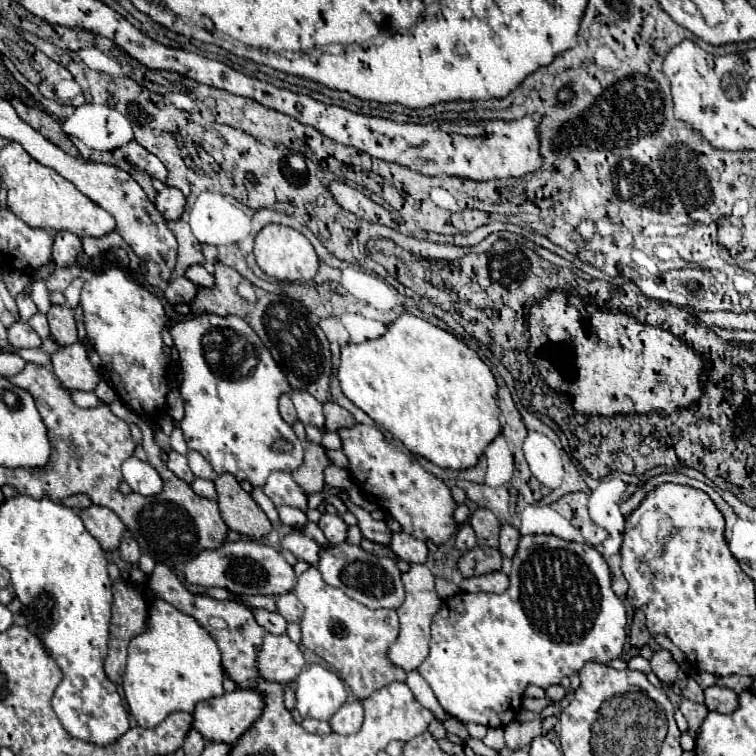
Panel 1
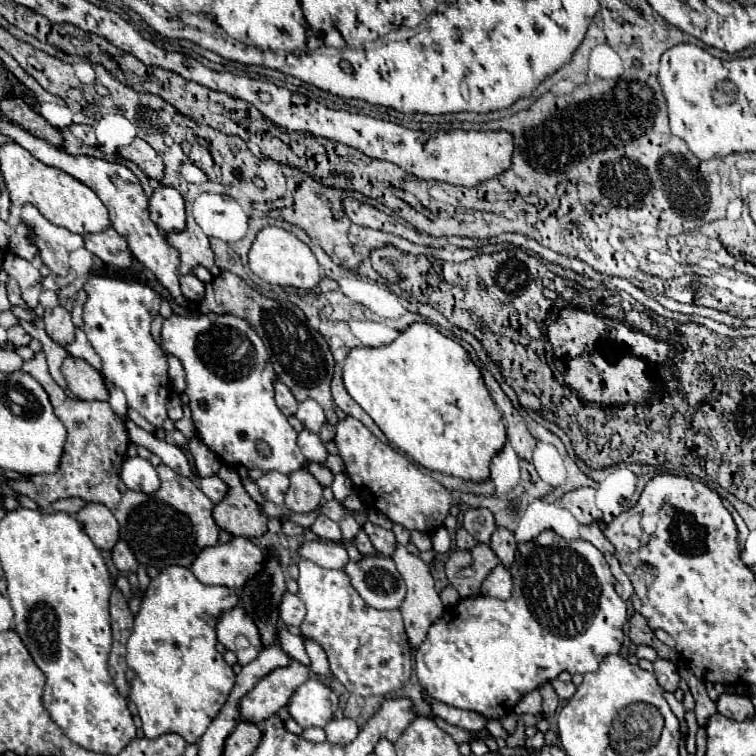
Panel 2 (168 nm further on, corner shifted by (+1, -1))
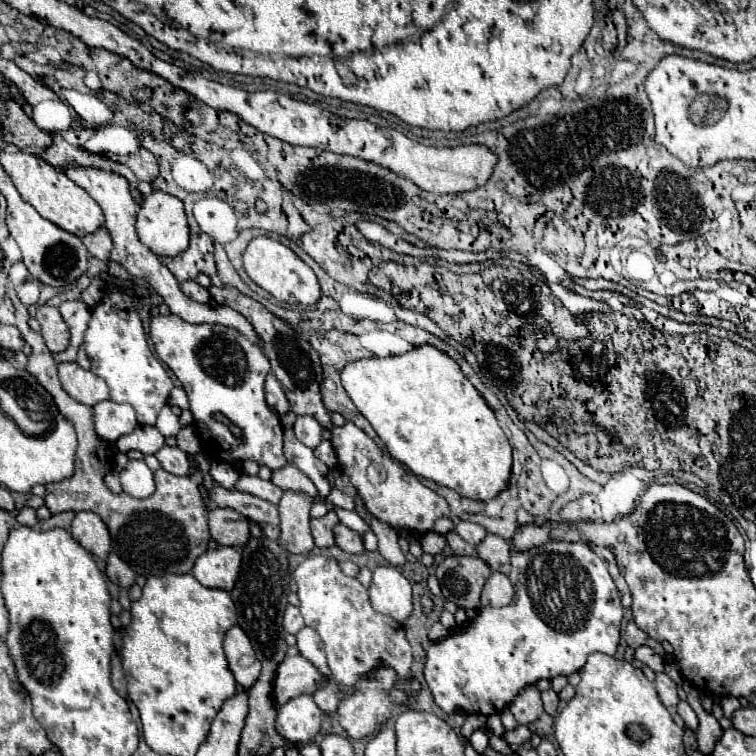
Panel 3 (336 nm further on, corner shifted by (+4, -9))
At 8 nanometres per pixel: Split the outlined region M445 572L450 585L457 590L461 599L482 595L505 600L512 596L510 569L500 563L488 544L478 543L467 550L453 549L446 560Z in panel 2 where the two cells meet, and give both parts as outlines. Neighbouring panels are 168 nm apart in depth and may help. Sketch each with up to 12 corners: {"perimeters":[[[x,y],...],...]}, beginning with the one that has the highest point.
{"perimeters":[[[488,544],[453,549],[446,577],[461,599],[500,563]],[[499,563],[481,583],[480,595],[512,596],[510,569]]]}

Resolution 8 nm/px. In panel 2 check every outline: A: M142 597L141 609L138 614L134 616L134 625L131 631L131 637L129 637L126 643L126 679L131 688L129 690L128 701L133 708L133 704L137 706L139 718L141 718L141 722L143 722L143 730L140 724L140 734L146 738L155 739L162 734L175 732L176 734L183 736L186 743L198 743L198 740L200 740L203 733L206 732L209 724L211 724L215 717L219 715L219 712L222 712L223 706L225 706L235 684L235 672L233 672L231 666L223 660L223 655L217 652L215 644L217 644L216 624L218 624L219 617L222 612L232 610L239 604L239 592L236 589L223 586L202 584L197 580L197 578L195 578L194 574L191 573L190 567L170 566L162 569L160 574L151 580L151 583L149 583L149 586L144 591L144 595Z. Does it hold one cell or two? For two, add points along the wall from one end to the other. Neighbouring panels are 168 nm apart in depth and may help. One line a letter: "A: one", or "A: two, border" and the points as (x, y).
A: one

